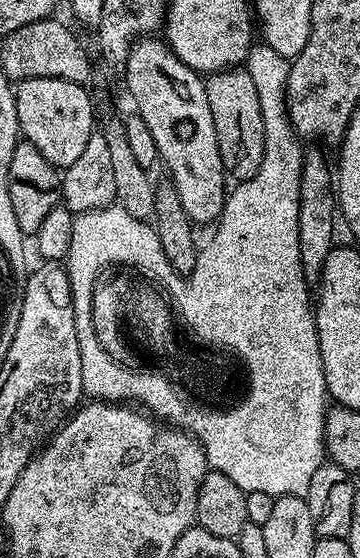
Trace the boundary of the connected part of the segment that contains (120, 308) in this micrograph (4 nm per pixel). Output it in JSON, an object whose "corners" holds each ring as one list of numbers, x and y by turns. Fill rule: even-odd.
{"corners":[[264,43,254,44,249,51,249,57,245,60,243,68,249,72,255,82,255,91,259,94,259,111,263,111,263,163,259,163,259,171,255,171,251,179,238,181,228,190,225,210,222,211,215,225,217,230,206,245,204,242,200,246,195,267,187,276,176,273,171,263,167,263,167,255,163,255,163,247,157,238,156,228,148,220,133,217,118,203,111,204,105,209,87,210,74,216,71,247,63,260,63,268,69,275,69,286,73,296,75,331,79,335,79,363,83,363,83,394,86,398,110,403,136,403,158,421,175,429,184,429,186,433,192,433,193,438,203,447,206,466,212,472,227,475,227,479,231,479,231,483,235,483,235,487,239,487,245,494,251,491,267,491,267,495,276,498,305,498,311,487,311,475,315,475,315,471,323,464,323,458,326,456,327,390,323,375,323,359,319,351,317,318,314,306,311,304,311,289,306,282,305,272,299,259,299,203,301,202,302,161,305,153,303,148,301,149,302,138,293,130,287,111,285,92,290,64,289,59,279,55],[191,332,200,341,197,361,189,361,186,354]]}

